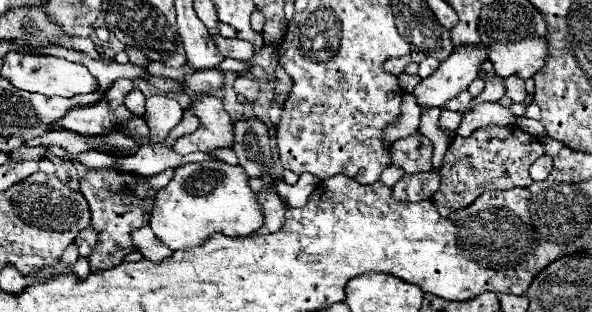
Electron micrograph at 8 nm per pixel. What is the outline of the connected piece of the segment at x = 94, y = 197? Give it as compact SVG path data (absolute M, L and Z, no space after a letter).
M118 170L88 172L80 182L80 192L88 200L92 212L92 226L100 234L98 244L88 256L90 268L106 268L106 266L120 264L128 252L136 250L130 240L130 232L134 228L140 228L142 224L148 224L156 192L148 186L146 178L136 174L122 174Z

